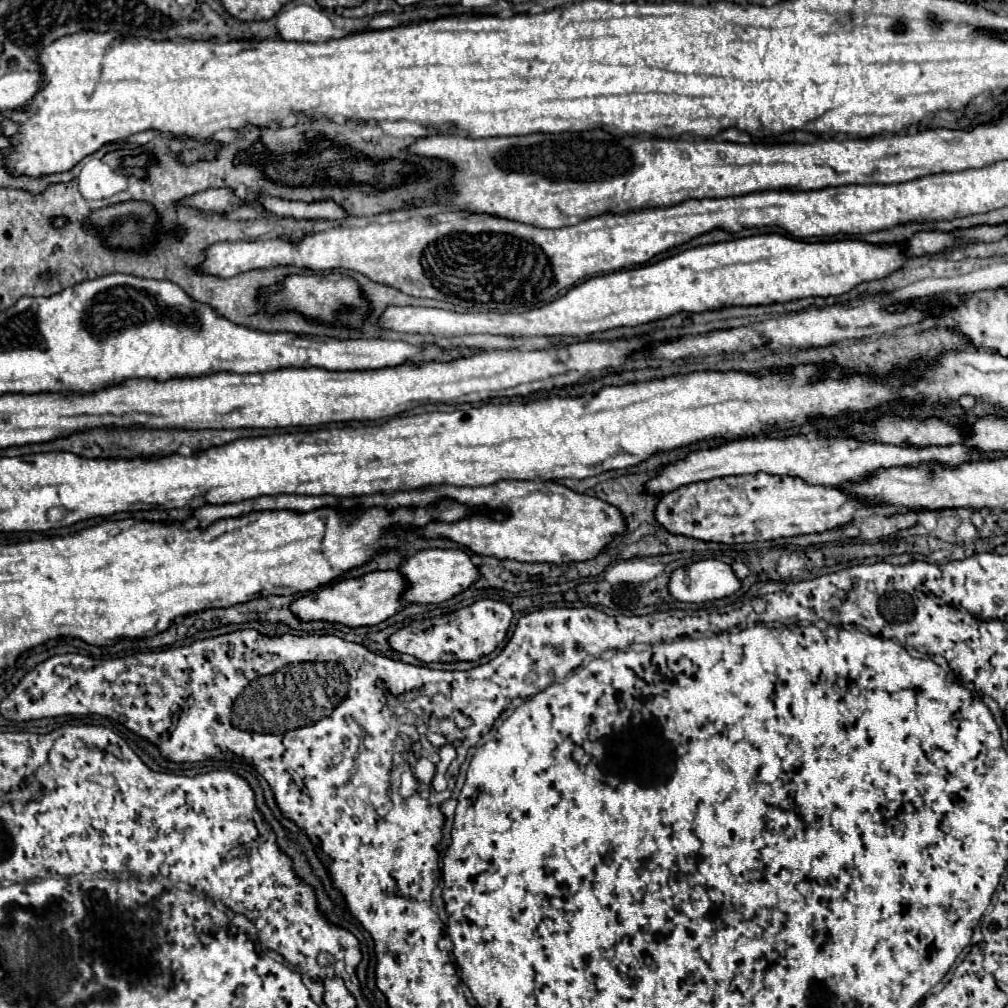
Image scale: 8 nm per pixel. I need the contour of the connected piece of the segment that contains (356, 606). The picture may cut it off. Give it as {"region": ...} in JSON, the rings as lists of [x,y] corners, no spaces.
{"region":[[[372,571],[360,579],[342,579],[330,585],[324,585],[310,595],[302,595],[290,603],[290,611],[304,623],[308,621],[328,621],[342,623],[346,627],[366,627],[378,625],[402,609],[400,595],[406,587],[406,581],[398,571]]]}

